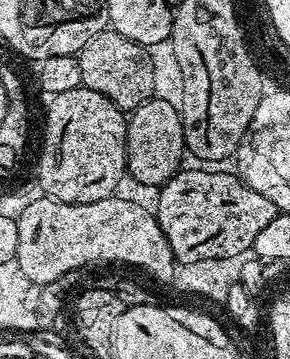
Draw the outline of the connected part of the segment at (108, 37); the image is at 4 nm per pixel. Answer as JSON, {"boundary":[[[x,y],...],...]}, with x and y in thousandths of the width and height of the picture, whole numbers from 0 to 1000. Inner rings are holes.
{"boundary":[[[362,75],[345,92],[328,92],[276,134],[269,162],[279,181],[279,240],[310,253],[338,253],[338,265],[366,265],[379,287],[421,306],[476,301],[541,256],[545,226],[531,214],[531,187],[510,162],[507,134],[434,109],[434,97],[393,78]]]}

